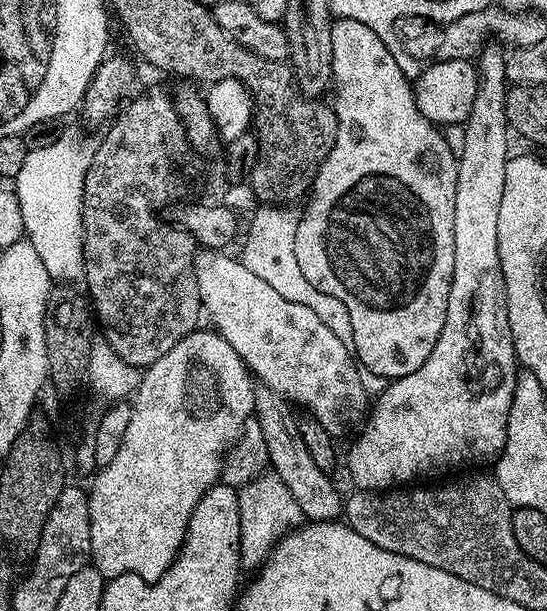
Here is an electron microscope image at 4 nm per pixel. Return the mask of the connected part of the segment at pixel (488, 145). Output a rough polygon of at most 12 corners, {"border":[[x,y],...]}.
{"border":[[507,57],[477,58],[441,339],[374,398],[359,491],[494,462],[517,362],[497,247]]}

